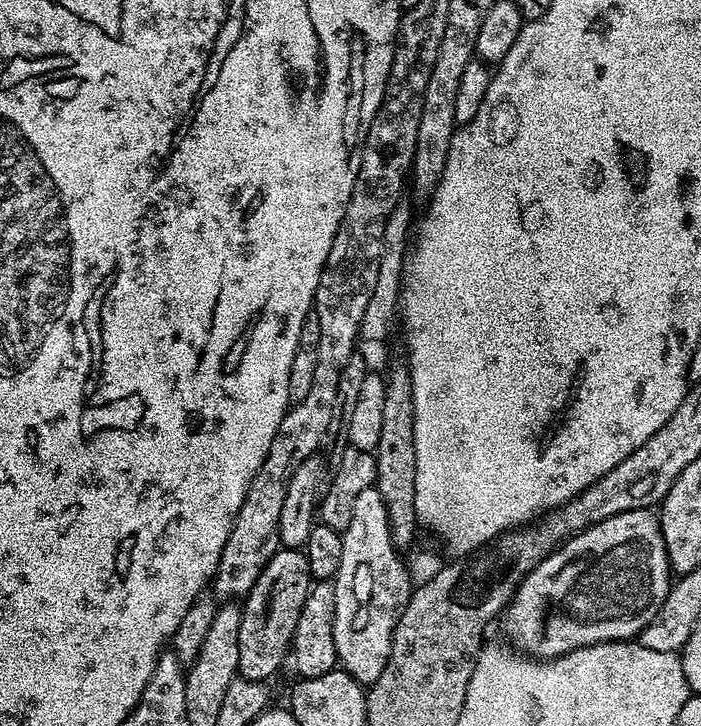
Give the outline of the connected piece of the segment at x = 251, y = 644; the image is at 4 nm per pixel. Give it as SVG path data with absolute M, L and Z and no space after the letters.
M281 547L266 562L258 582L248 591L240 613L238 630L239 675L251 680L271 681L271 676L289 659L294 630L302 614L302 606L314 581L308 557L303 551Z

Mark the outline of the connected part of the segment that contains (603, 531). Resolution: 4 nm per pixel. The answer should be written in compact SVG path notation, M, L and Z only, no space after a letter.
M635 508L614 514L582 530L564 541L551 556L540 561L535 570L520 581L507 605L508 621L504 628L517 649L536 658L567 656L575 648L604 644L607 640L631 641L655 620L673 583L674 576L668 567L668 555L657 513L647 508Z

